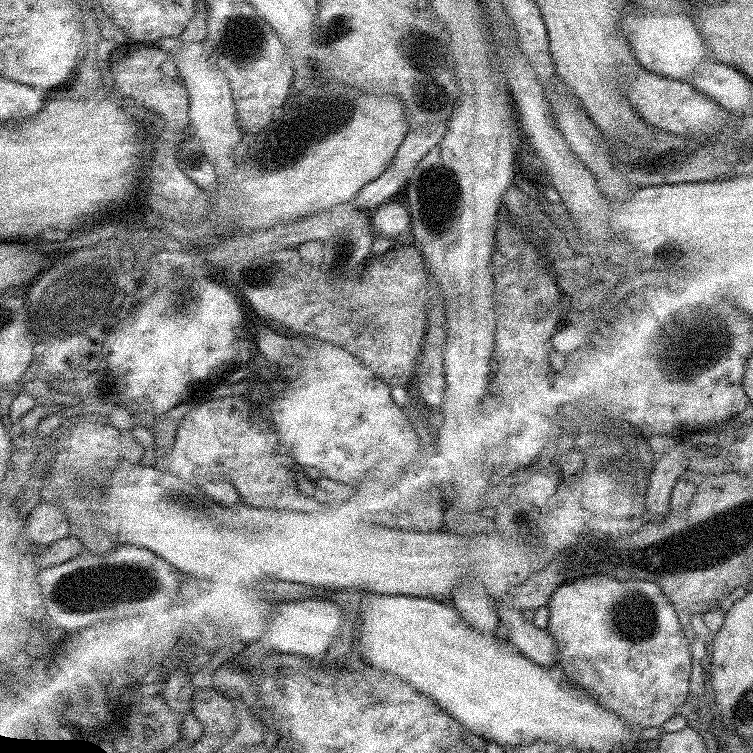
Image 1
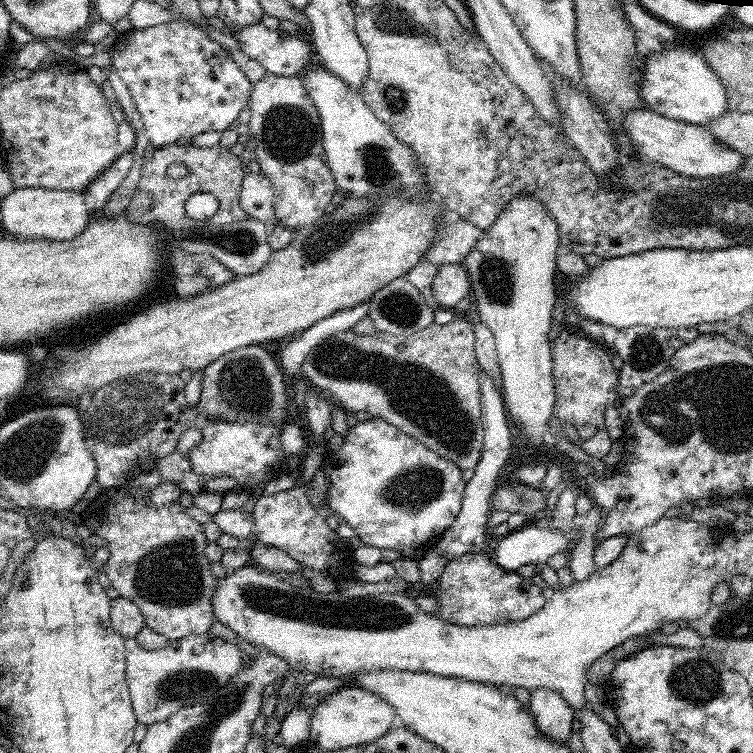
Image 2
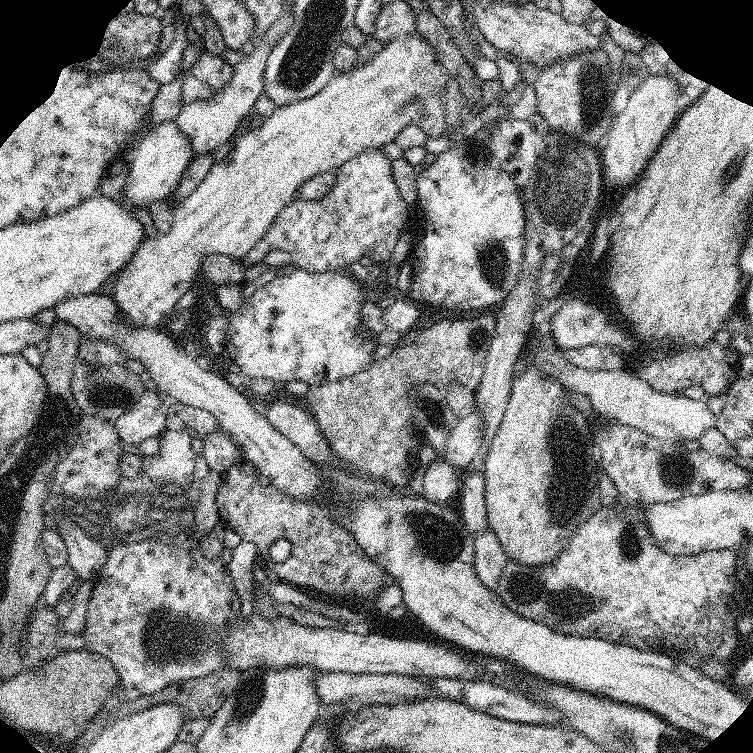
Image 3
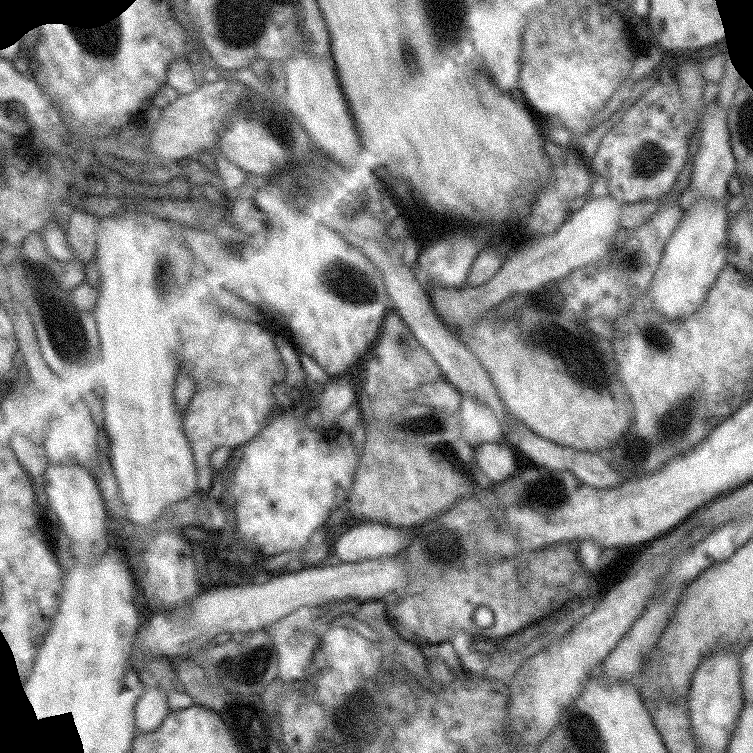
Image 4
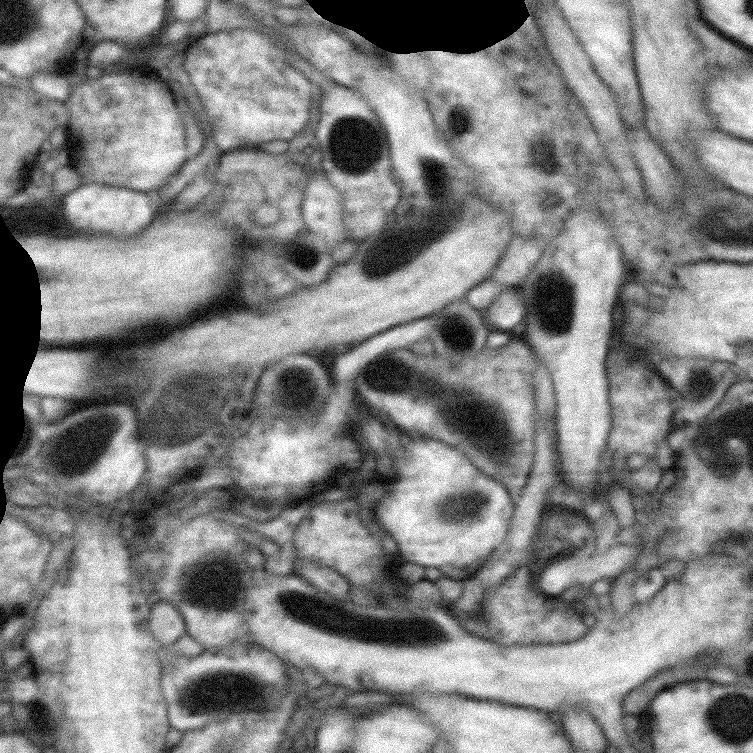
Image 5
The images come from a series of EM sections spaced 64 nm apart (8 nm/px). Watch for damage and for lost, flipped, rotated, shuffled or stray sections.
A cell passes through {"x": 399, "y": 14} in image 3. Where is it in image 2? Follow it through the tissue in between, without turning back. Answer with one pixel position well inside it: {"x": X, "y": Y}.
{"x": 127, "y": 617}

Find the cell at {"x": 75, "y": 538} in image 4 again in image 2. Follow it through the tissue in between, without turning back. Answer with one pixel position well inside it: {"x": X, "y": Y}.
{"x": 351, "y": 718}

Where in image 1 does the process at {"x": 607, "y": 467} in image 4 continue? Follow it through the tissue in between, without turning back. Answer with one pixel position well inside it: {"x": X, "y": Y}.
{"x": 420, "y": 140}

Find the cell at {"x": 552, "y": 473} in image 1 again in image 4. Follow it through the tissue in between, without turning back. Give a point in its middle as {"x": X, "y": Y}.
{"x": 293, "y": 650}

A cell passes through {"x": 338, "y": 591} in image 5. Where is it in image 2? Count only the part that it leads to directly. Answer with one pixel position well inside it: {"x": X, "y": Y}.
{"x": 240, "y": 524}

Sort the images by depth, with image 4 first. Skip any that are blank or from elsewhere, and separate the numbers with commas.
4, 3, 1, 5, 2

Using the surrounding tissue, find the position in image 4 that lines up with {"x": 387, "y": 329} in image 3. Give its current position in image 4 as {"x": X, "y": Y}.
{"x": 343, "y": 411}

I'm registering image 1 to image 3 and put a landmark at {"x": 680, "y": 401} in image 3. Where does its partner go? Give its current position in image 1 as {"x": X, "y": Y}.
{"x": 185, "y": 75}

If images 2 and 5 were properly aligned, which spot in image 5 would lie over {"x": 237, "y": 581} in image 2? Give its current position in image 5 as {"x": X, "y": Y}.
{"x": 279, "y": 590}

